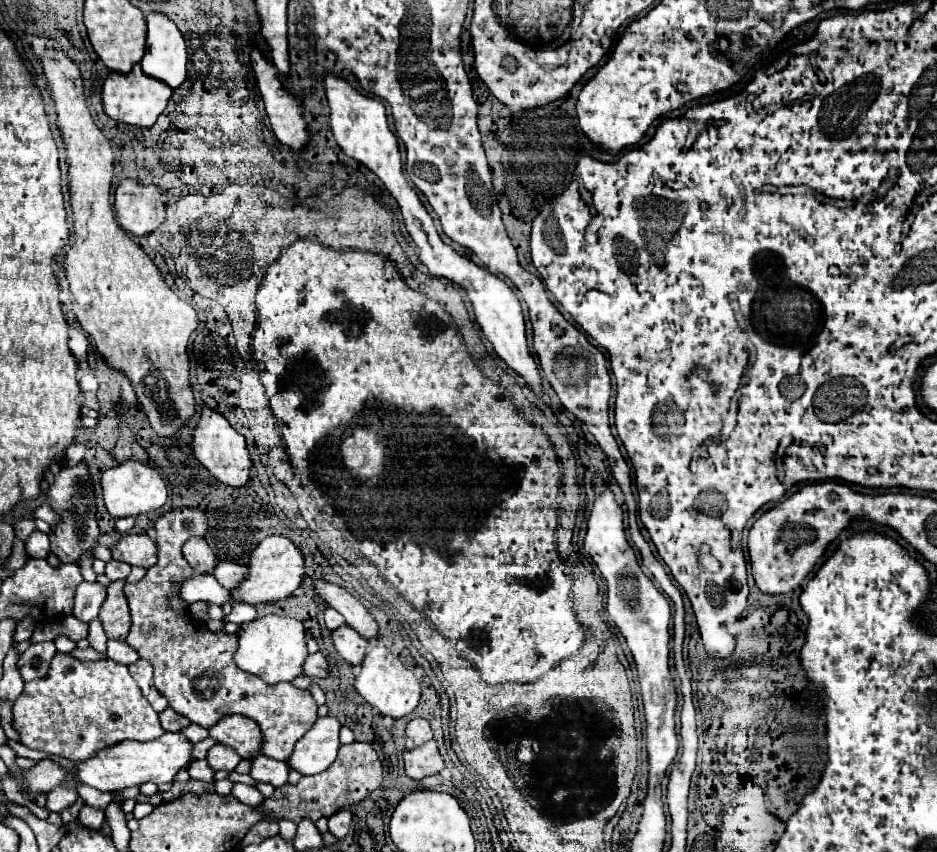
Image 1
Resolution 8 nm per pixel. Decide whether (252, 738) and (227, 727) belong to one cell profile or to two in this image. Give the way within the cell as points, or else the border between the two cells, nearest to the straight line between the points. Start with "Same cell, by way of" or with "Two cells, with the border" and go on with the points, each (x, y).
Same cell, by way of (235, 723)

